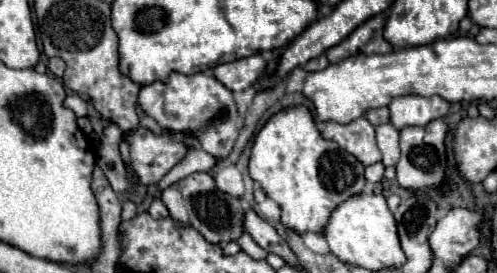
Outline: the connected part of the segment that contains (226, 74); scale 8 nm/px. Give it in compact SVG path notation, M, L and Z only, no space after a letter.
M255 54L249 58L235 60L235 62L219 64L213 68L213 74L225 88L229 88L231 92L239 92L239 90L253 86L261 78L265 66L267 64L265 64L263 56Z

